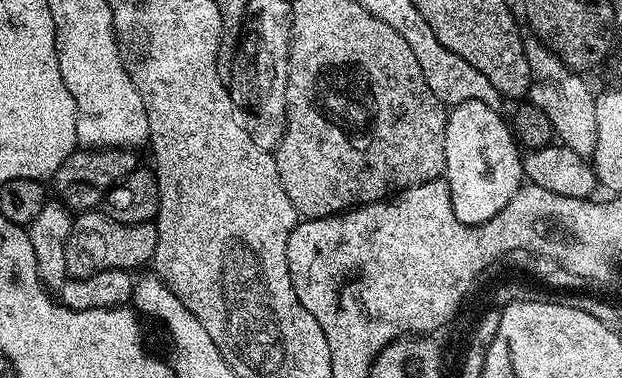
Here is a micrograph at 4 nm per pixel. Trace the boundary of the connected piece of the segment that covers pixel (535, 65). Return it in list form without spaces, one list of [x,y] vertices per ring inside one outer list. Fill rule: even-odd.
[[[531,35],[524,40],[525,59],[529,59],[529,71],[533,82],[529,90],[530,104],[541,107],[549,115],[554,136],[562,145],[590,158],[597,147],[596,94],[582,81],[576,70],[568,67],[561,58],[538,37]]]

